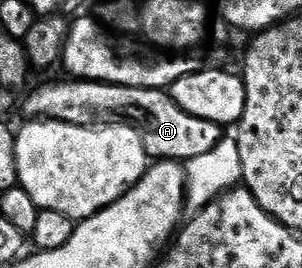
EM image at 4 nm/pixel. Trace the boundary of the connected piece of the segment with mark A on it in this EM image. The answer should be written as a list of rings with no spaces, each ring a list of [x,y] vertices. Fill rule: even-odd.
[[[66,79],[67,81],[55,81],[52,85],[43,85],[40,89],[35,89],[27,98],[22,98],[21,109],[23,105],[24,118],[27,119],[46,119],[48,121],[64,121],[70,125],[90,125],[92,127],[98,126],[100,123],[118,123],[120,125],[132,125],[139,134],[143,136],[143,146],[147,152],[148,158],[162,159],[165,161],[177,161],[186,163],[197,159],[197,155],[205,155],[209,151],[213,151],[213,147],[217,147],[217,143],[224,140],[224,130],[217,123],[209,123],[209,119],[197,119],[193,115],[189,115],[181,107],[177,107],[177,103],[171,98],[170,92],[162,89],[138,89],[137,87],[121,87],[120,85],[110,85],[109,83],[101,83],[100,81],[81,81],[78,79]]]

